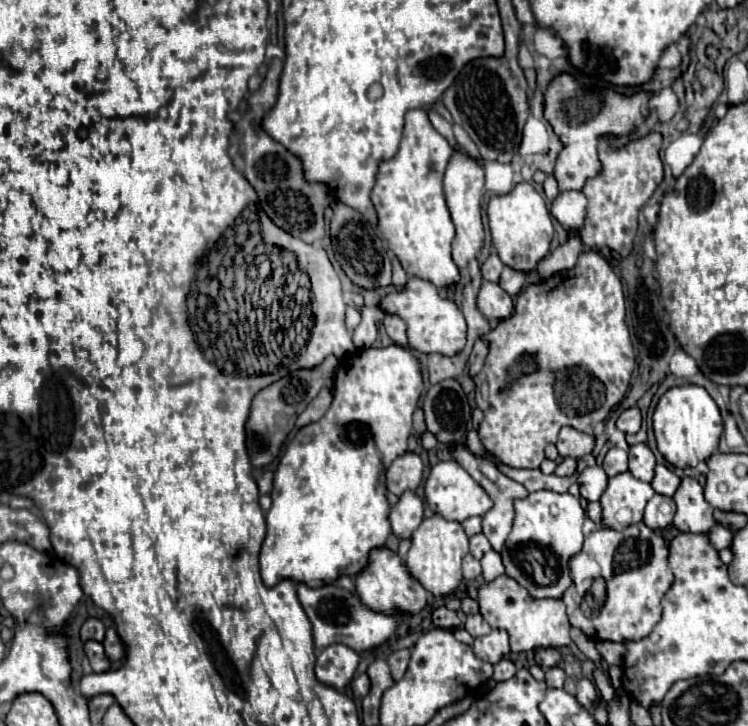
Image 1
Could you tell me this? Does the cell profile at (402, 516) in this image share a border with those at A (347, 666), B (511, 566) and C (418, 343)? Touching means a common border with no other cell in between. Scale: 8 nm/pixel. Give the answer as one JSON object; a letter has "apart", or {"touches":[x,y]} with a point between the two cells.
{"A":"apart","B":"apart","C":"apart"}

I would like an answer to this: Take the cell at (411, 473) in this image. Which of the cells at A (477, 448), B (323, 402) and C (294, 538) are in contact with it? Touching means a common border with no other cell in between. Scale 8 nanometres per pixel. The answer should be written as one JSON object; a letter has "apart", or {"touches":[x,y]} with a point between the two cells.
{"A":"apart","B":"apart","C":{"touches":[386,468]}}

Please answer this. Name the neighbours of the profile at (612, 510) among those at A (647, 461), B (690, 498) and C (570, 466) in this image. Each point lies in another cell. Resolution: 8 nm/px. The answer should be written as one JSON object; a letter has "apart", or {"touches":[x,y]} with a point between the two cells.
{"A":{"touches":[638,478]},"B":"apart","C":"apart"}

